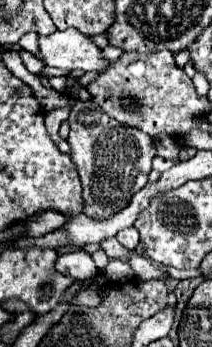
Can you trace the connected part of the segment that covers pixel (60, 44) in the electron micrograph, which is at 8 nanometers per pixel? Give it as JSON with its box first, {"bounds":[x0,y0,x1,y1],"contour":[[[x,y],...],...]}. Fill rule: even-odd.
{"bounds":[38,28,108,72],"contour":[[[68,28],[50,36],[38,36],[38,56],[44,64],[72,70],[104,72],[108,62],[100,56],[100,48],[82,32]]]}

